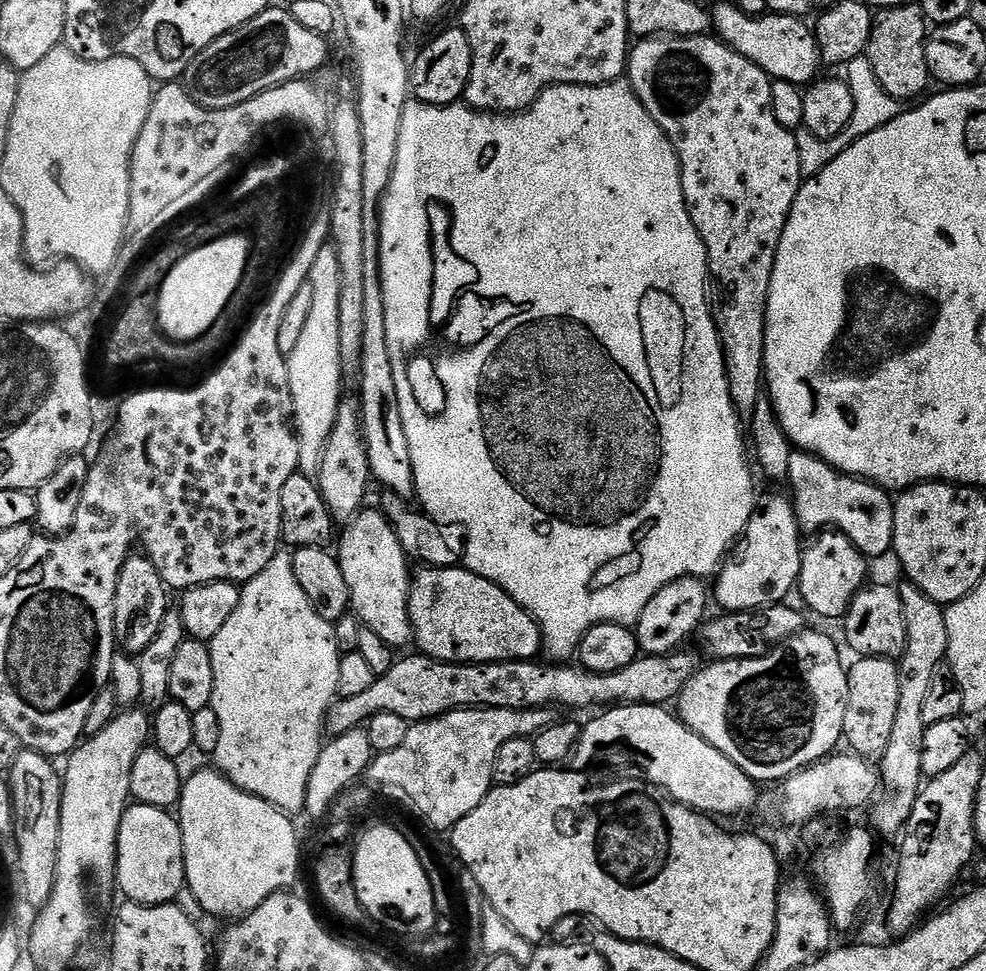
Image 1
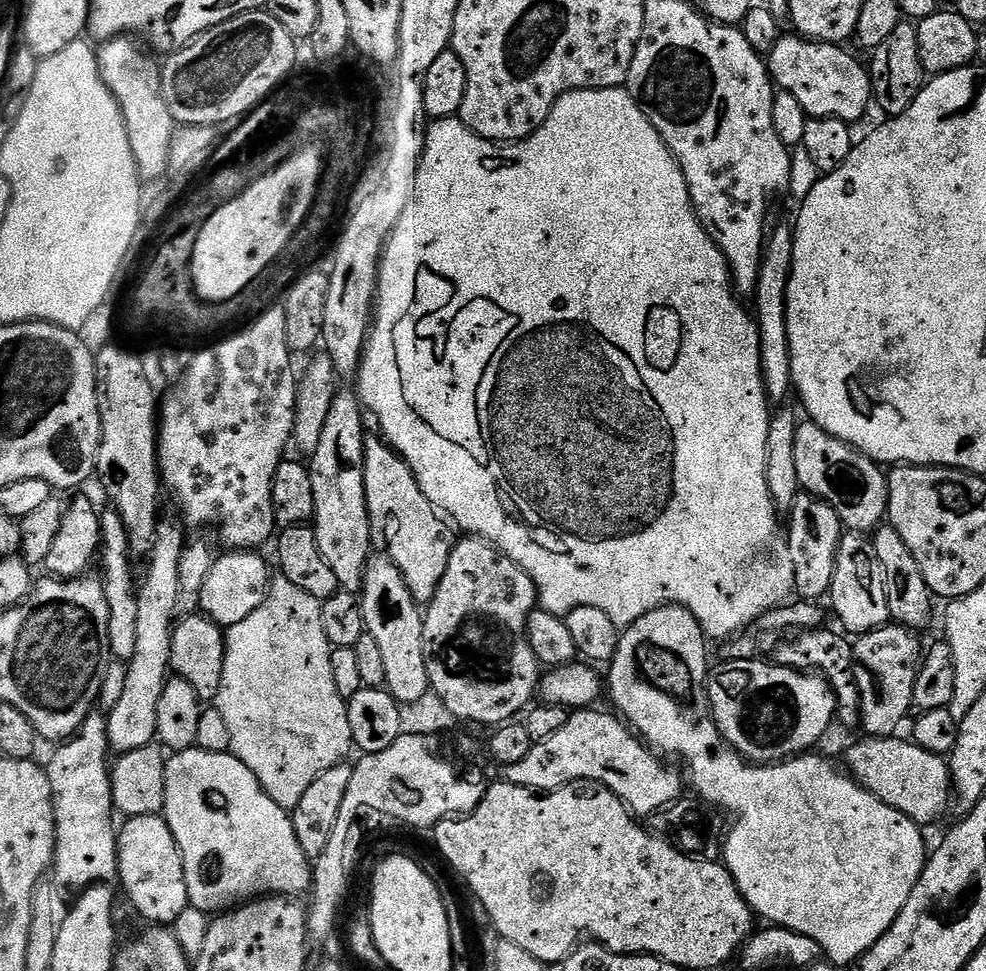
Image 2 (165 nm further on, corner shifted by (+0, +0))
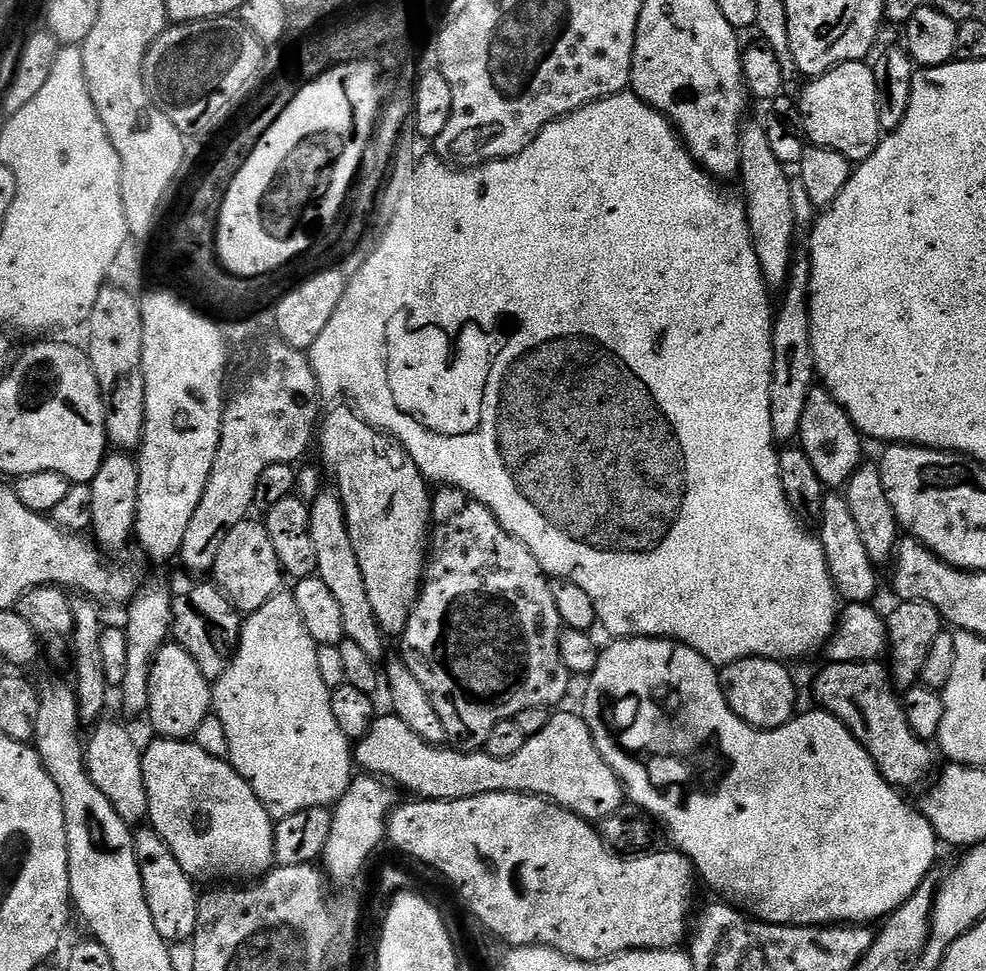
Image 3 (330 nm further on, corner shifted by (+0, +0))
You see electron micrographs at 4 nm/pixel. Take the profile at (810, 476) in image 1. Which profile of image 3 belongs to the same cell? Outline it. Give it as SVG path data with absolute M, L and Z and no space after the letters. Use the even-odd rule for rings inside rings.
M813 386L806 398L806 407L802 410L798 444L803 448L806 458L810 458L814 474L818 474L818 478L829 489L836 490L847 485L854 470L860 467L860 455L864 452L860 440L862 441L862 433L854 426L854 422L850 422L846 410L838 406L838 402L823 386Z

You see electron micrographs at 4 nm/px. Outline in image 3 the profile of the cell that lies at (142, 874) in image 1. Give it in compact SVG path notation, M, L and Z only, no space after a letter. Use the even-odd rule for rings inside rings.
M144 826L133 835L134 854L138 858L138 870L142 874L142 886L146 894L146 902L150 906L150 914L154 918L154 926L163 940L169 942L188 942L196 934L198 922L197 885L192 877L178 866L178 858L174 858L174 850L166 846L156 829ZM141 831L141 832L140 832ZM196 887L196 888L195 888Z

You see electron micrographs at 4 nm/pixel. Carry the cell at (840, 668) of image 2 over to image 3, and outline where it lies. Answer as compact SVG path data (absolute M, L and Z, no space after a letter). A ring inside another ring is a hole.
M825 663L816 676L812 692L821 709L829 712L864 748L878 766L880 776L897 790L912 788L923 776L931 777L932 752L929 741L919 740L906 722L904 705L894 689L890 672L883 663Z

